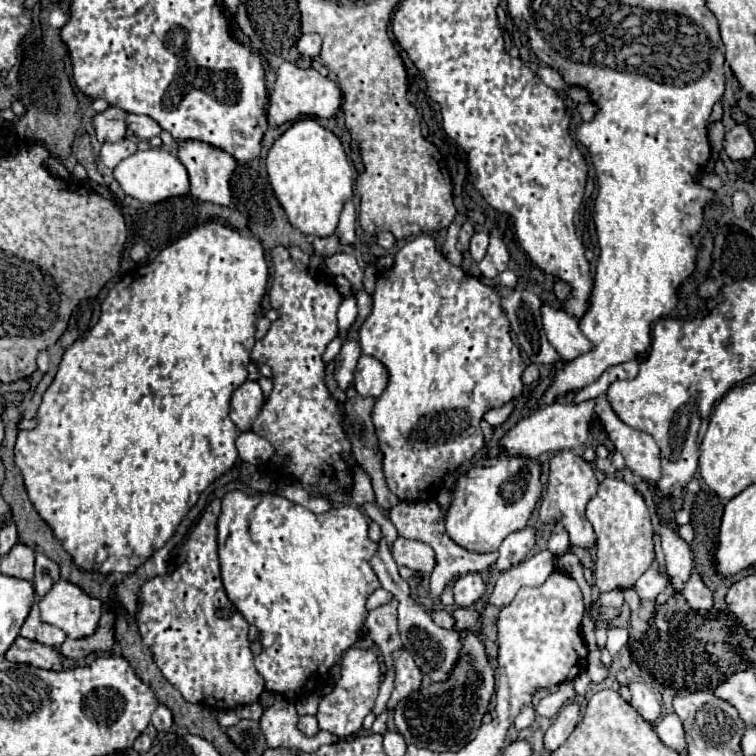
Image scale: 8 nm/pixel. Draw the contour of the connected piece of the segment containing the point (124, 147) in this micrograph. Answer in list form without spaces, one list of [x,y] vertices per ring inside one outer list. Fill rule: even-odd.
[[[122,139],[118,143],[104,143],[102,145],[102,151],[100,151],[100,159],[106,167],[114,169],[122,159],[134,155],[138,151],[136,143],[130,141],[130,139]]]

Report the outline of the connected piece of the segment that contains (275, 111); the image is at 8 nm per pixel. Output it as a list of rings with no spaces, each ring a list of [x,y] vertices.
[[[282,61],[276,69],[276,83],[270,95],[270,103],[268,103],[268,125],[280,127],[282,123],[294,121],[298,117],[330,119],[340,111],[342,103],[344,103],[342,91],[336,81],[320,75],[314,69],[300,69],[290,61]]]

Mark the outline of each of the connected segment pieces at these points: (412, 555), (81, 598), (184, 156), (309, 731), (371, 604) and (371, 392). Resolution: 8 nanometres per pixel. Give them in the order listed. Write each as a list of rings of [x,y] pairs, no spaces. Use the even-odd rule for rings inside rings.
[[[398,537],[392,547],[392,555],[400,567],[402,565],[410,567],[420,575],[430,575],[432,567],[436,565],[434,551],[430,549],[430,545],[422,541],[410,541],[410,539]]]
[[[58,581],[46,597],[38,601],[40,619],[60,627],[70,639],[84,639],[98,629],[102,601],[90,597],[70,581]]]
[[[178,141],[178,159],[190,175],[190,193],[200,201],[228,205],[228,183],[236,159],[204,141]]]
[[[304,715],[304,717],[300,717],[298,729],[300,729],[306,737],[314,737],[314,735],[320,731],[320,729],[318,729],[318,721],[316,721],[314,715]]]
[[[380,587],[380,589],[376,589],[376,591],[368,597],[368,609],[372,611],[372,609],[376,609],[376,607],[380,607],[380,605],[390,603],[390,601],[392,601],[392,593]]]
[[[362,355],[356,367],[354,385],[362,397],[380,397],[380,393],[388,385],[386,367],[376,357]]]

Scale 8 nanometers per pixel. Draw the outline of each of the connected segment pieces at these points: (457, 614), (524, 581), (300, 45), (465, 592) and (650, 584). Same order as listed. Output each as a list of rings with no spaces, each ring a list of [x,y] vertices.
[[[454,609],[452,611],[452,617],[454,617],[454,627],[456,629],[470,629],[476,621],[478,621],[478,617],[480,617],[480,611],[478,609]]]
[[[540,551],[538,555],[510,567],[498,577],[496,587],[486,599],[486,603],[496,607],[506,607],[522,585],[530,585],[530,587],[542,585],[546,577],[556,569],[556,565],[558,561],[550,551]]]
[[[302,35],[302,37],[298,39],[298,43],[296,43],[296,49],[298,49],[302,55],[306,55],[306,57],[316,59],[318,53],[320,53],[320,45],[322,45],[320,35]]]
[[[468,573],[454,581],[452,591],[454,591],[454,601],[458,607],[472,607],[484,595],[486,585],[480,573]]]
[[[654,559],[652,563],[652,569],[648,569],[636,583],[634,583],[634,589],[638,591],[640,599],[654,599],[660,591],[664,591],[668,587],[668,579],[660,573],[660,565],[658,561]]]

